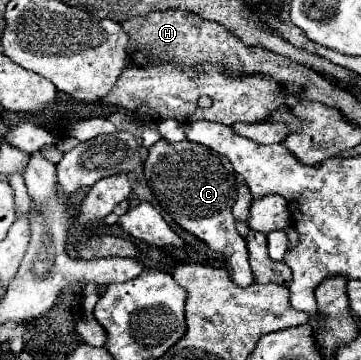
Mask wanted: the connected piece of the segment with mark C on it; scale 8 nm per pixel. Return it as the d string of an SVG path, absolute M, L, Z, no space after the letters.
M159 139L155 145L149 147L143 171L149 189L157 197L159 205L171 215L171 219L187 233L203 241L209 249L221 253L227 261L227 271L237 285L249 285L253 273L249 267L247 245L235 229L235 221L231 215L231 207L237 199L237 175L235 171L231 171L231 163L227 163L223 155L215 155L213 149L195 145L191 141L171 143Z

